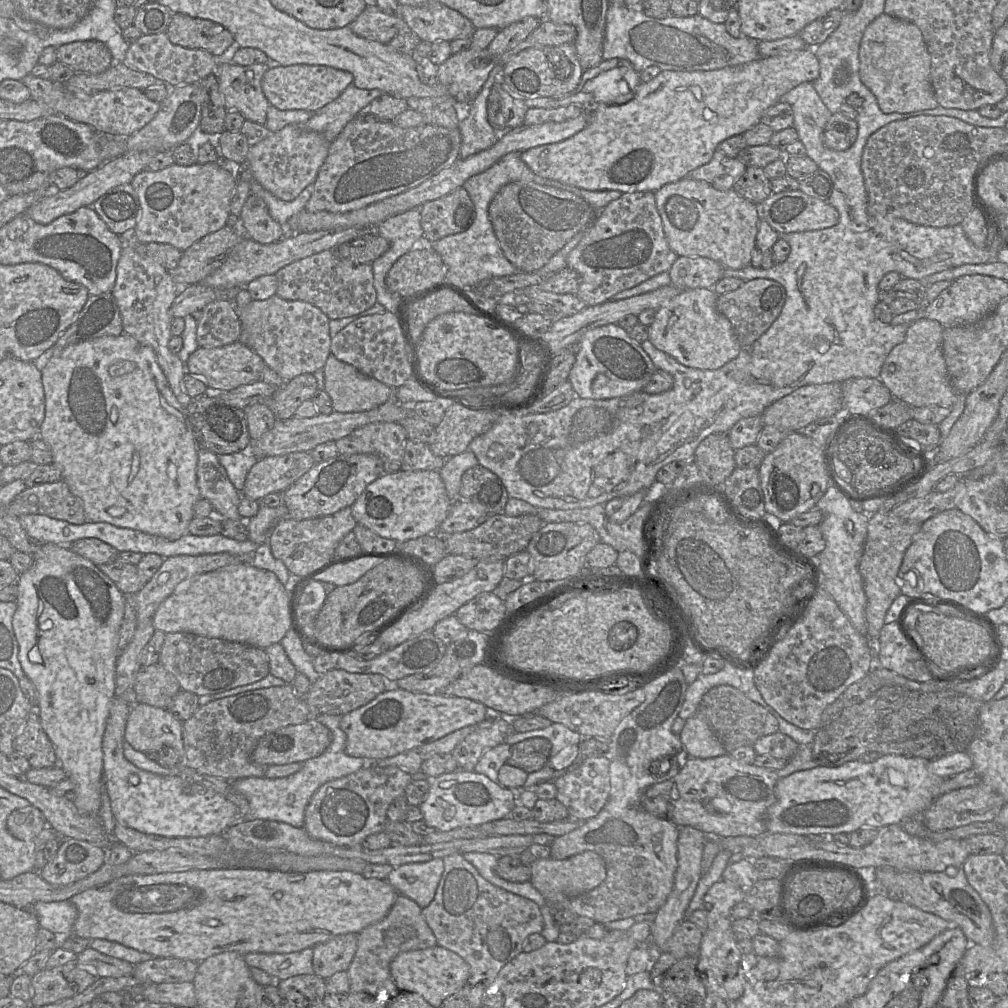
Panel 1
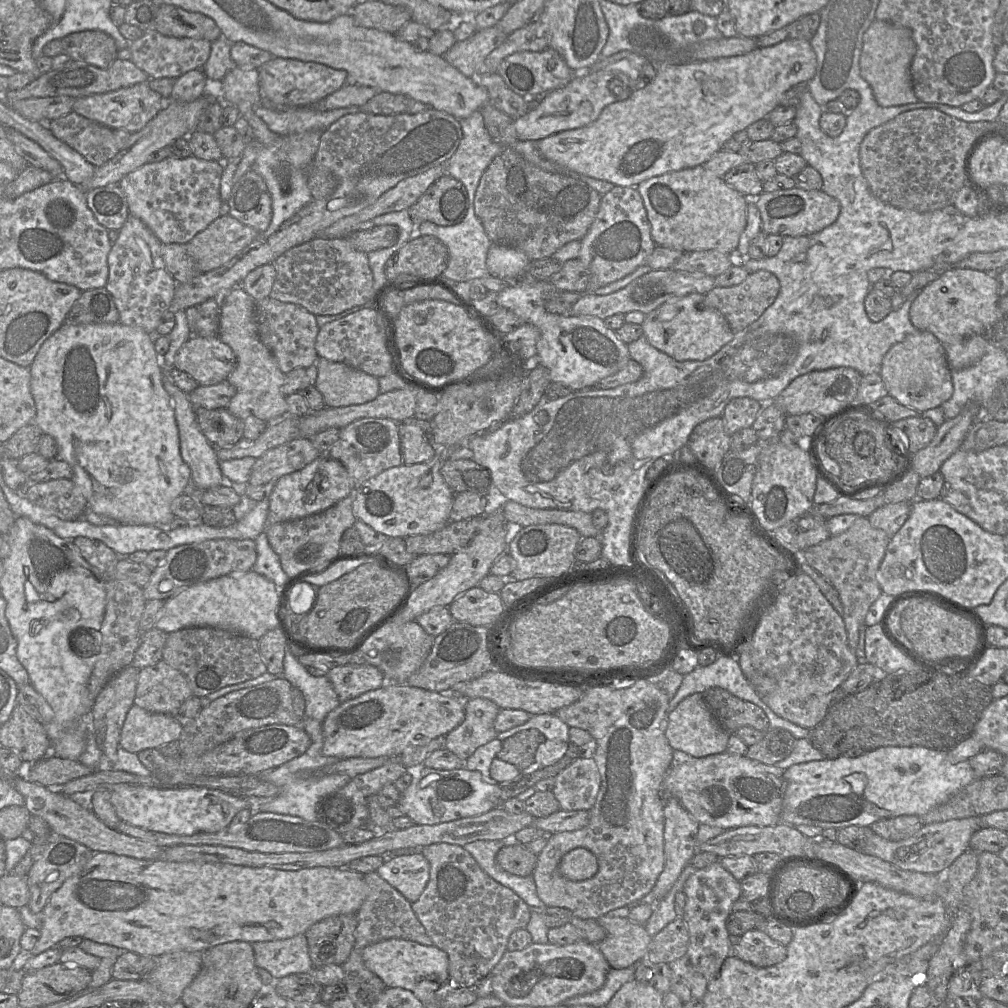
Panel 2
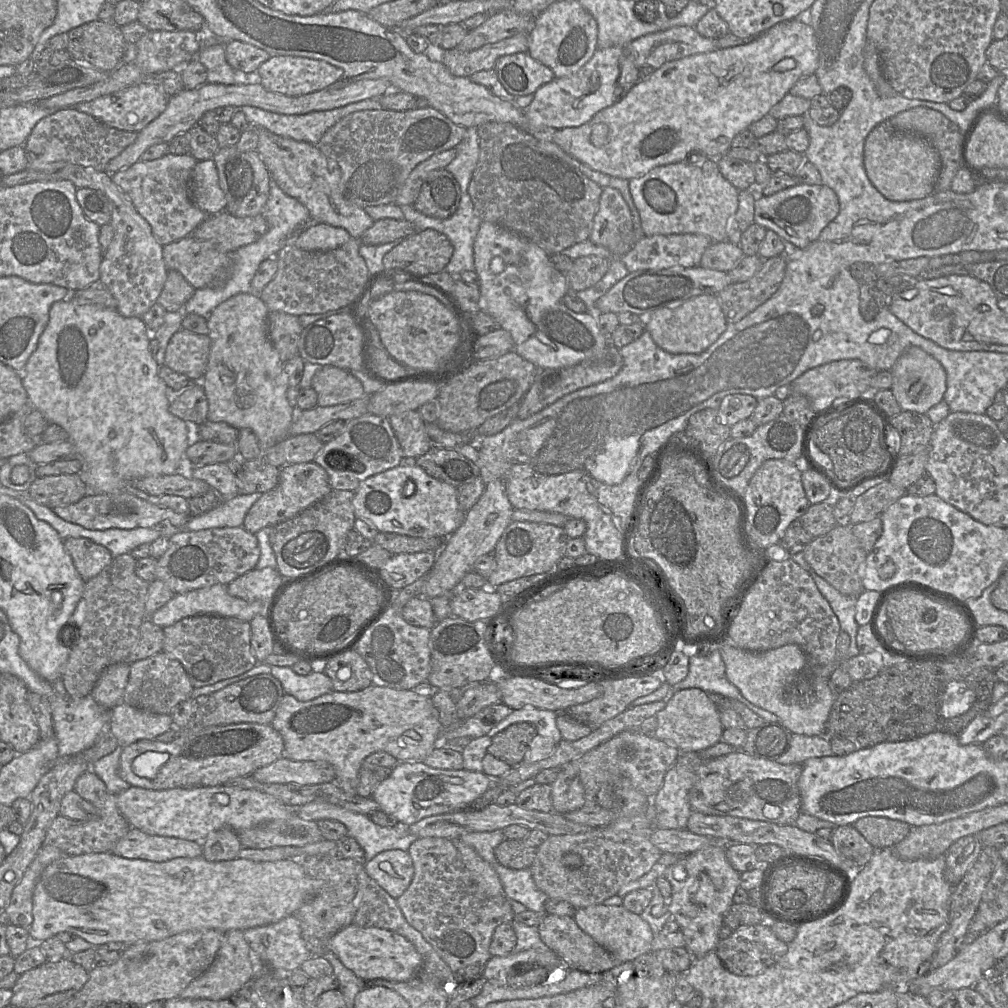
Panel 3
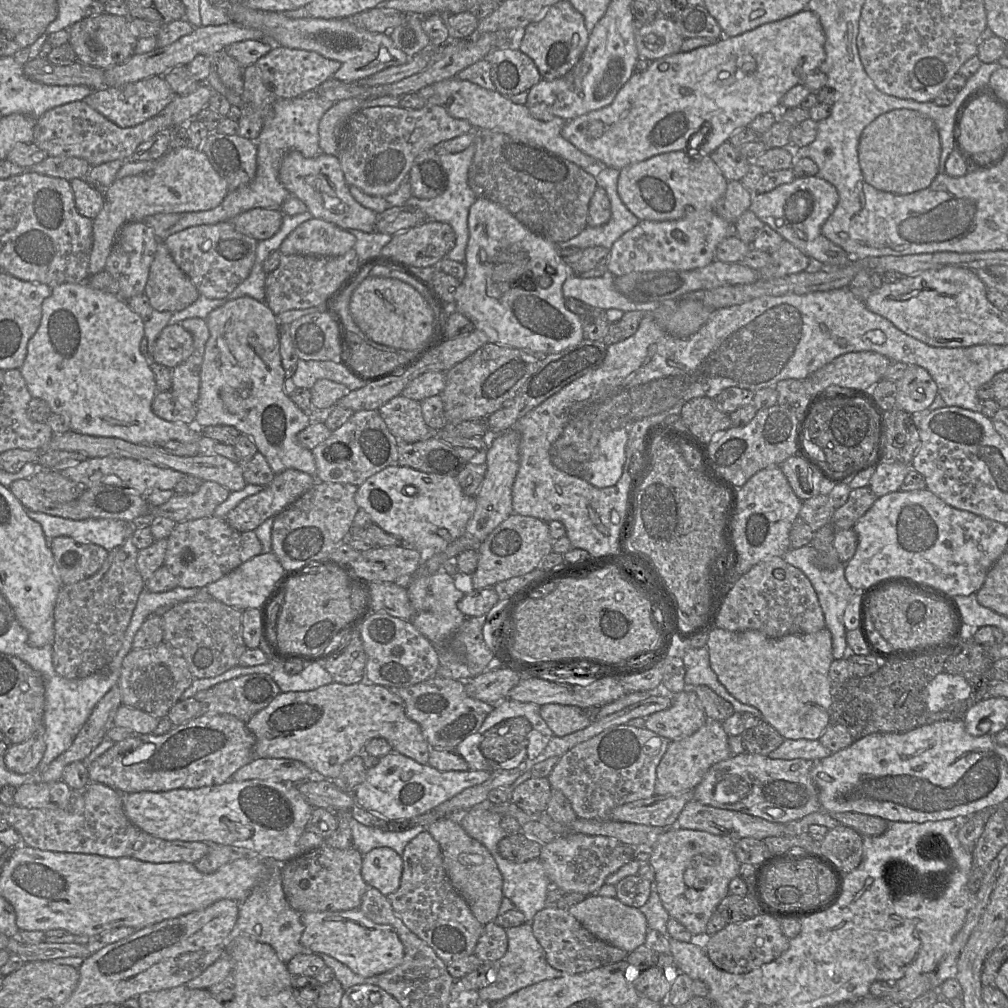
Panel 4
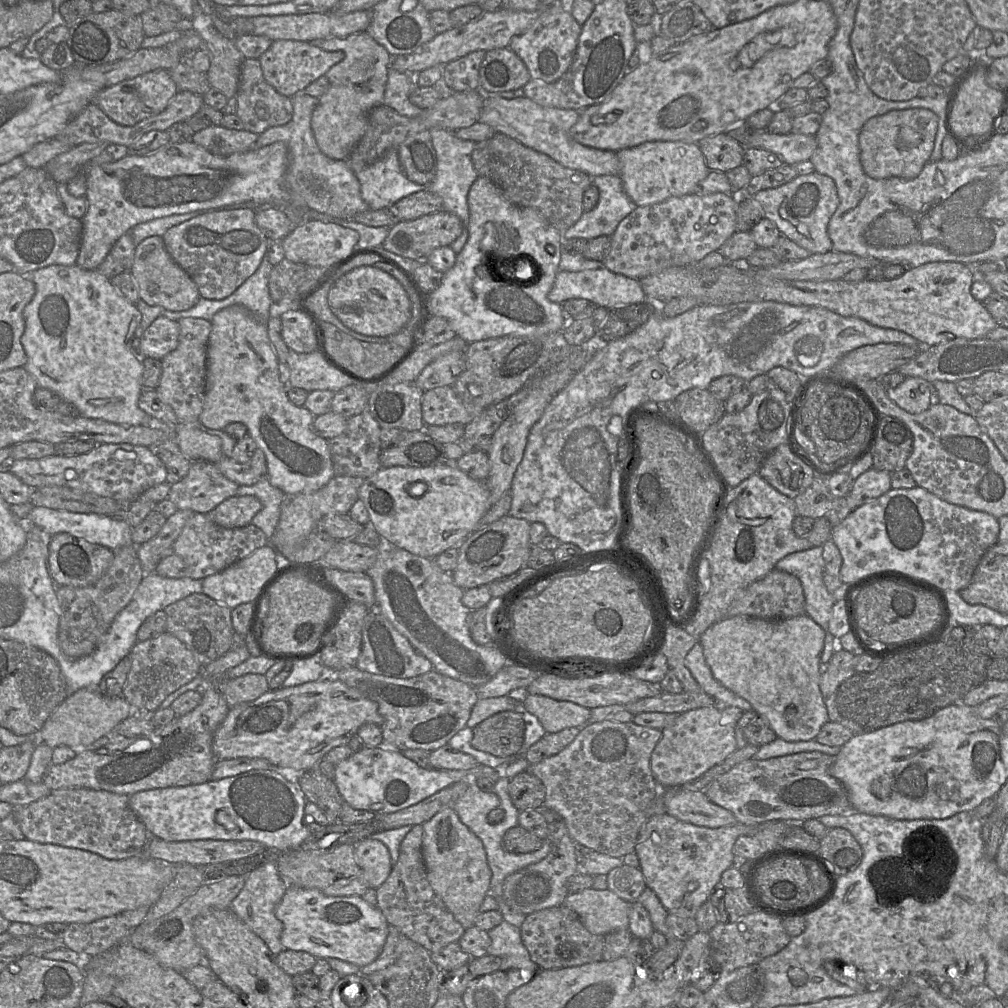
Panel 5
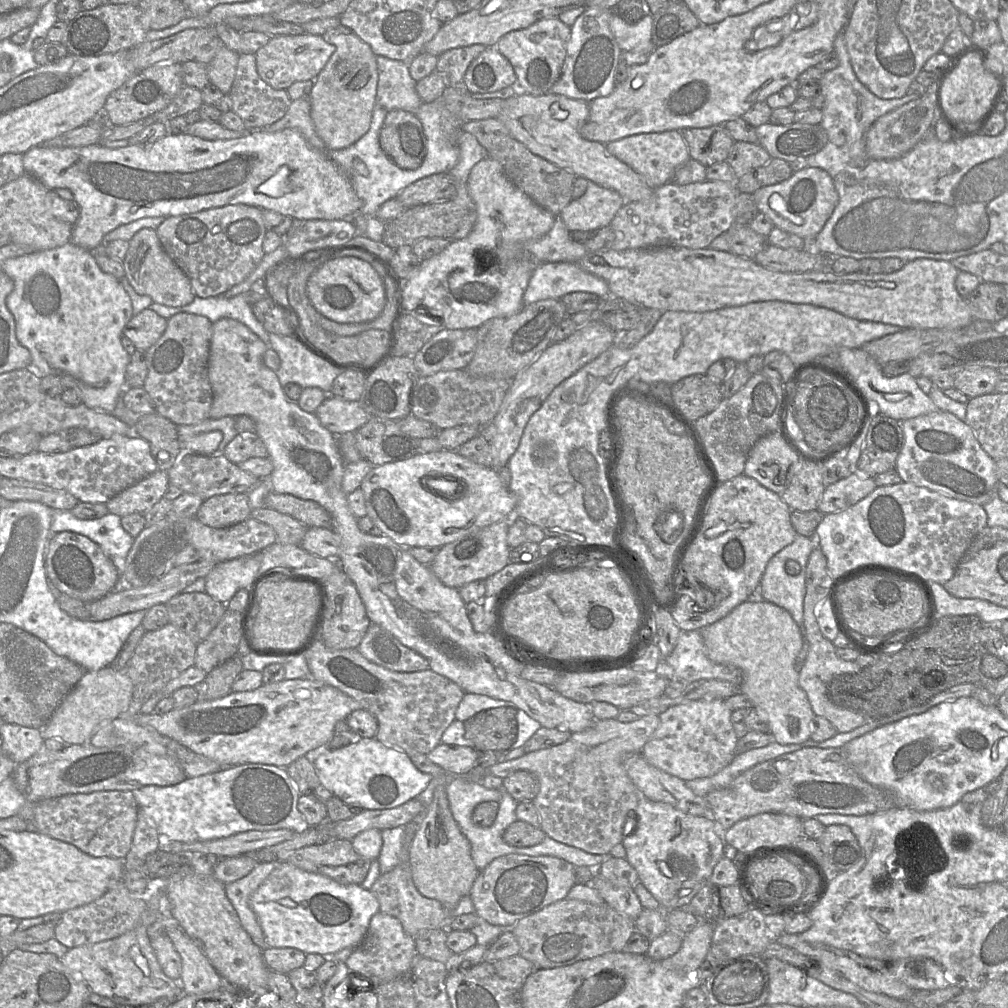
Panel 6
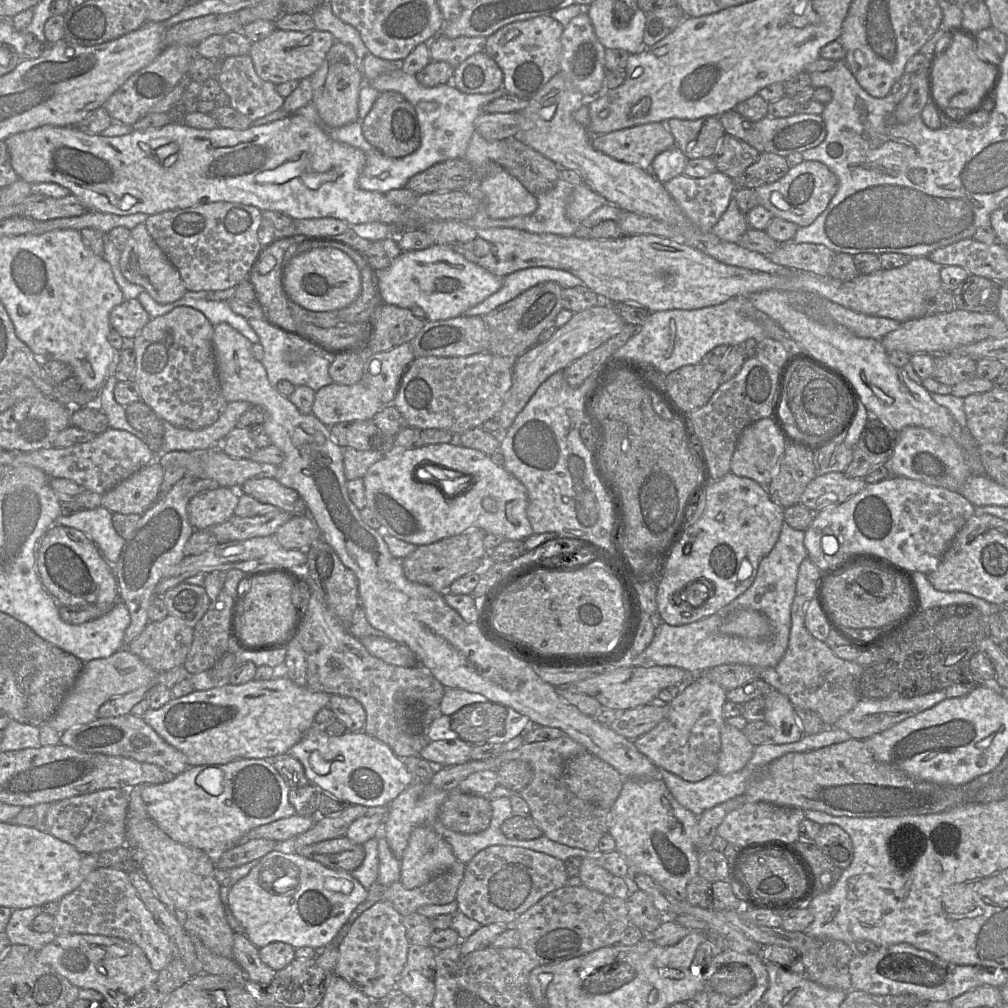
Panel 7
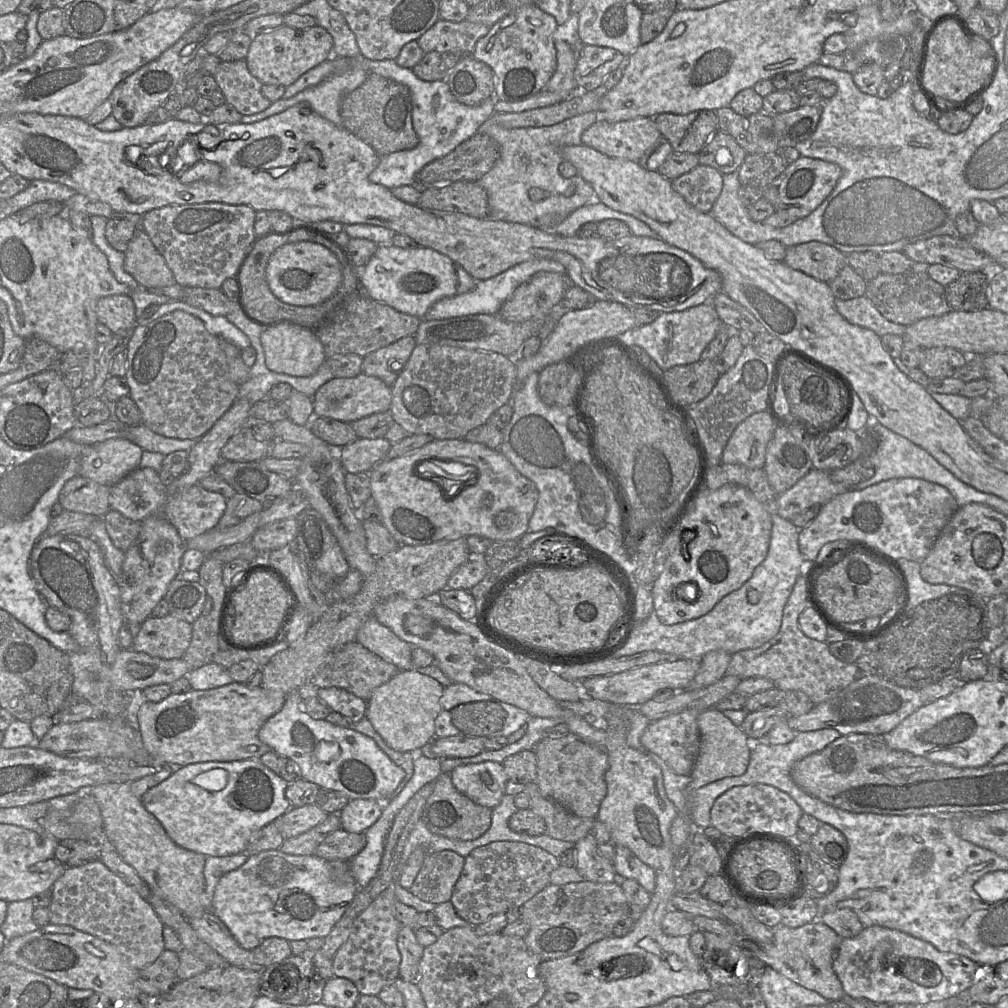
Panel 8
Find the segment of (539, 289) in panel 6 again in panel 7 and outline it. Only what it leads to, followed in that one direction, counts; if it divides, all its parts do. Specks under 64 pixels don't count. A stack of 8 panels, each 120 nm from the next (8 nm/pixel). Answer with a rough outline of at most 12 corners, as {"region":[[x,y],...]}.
{"region":[[550,267],[517,270],[502,287],[464,316],[483,316],[541,282],[585,286],[568,271]]}

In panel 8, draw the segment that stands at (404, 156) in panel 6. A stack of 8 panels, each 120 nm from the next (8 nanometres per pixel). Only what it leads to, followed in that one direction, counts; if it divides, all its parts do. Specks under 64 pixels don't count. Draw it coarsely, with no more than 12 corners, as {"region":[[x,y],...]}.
{"region":[[377,74],[343,97],[343,127],[380,156],[418,145],[410,89]]}

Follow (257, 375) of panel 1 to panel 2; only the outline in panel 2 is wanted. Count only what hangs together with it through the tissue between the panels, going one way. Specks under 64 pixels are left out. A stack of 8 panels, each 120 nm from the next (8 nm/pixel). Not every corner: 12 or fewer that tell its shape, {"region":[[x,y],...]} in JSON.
{"region":[[192,335],[174,367],[200,386],[227,381],[236,357],[218,337]]}

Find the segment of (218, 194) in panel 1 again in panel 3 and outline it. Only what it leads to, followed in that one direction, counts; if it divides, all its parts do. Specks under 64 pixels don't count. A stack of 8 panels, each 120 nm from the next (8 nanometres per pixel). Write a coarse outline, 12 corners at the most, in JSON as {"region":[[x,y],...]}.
{"region":[[190,154],[111,175],[162,246],[208,216],[192,202]]}

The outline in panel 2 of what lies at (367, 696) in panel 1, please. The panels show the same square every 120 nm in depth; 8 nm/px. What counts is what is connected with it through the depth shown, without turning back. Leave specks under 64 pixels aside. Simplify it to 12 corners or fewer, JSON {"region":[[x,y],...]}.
{"region":[[365,662],[331,668],[326,676],[340,702],[388,682]]}

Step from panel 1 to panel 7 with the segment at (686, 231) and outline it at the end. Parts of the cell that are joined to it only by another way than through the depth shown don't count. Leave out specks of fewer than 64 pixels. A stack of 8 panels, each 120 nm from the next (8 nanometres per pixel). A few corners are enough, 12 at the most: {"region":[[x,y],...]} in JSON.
{"region":[[653,122],[594,135],[591,144],[615,160],[650,171],[673,148]]}

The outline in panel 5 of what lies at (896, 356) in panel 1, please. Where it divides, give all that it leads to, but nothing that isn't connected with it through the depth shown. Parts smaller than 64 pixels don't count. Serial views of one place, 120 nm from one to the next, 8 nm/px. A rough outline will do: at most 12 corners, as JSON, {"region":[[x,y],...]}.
{"region":[[905,377],[886,391],[910,414],[927,410],[930,382]]}

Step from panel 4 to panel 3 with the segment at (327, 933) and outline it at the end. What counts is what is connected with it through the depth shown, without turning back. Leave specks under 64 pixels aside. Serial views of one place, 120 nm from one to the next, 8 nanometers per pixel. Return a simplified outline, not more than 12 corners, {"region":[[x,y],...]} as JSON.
{"region":[[354,923],[329,951],[365,982],[407,982],[423,964],[400,934]]}

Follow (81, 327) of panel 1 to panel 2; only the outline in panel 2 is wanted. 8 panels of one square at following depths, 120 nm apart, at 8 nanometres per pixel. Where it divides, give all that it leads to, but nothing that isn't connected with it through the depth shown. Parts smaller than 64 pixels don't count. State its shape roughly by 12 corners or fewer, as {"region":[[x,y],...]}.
{"region":[[105,288],[83,291],[66,323],[115,324],[119,312]]}

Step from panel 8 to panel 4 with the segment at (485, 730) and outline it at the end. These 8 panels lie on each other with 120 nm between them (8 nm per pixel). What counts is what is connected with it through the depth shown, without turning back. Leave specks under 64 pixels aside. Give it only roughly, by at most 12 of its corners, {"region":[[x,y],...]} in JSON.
{"region":[[527,718],[500,721],[479,748],[490,772],[515,757],[532,730]]}

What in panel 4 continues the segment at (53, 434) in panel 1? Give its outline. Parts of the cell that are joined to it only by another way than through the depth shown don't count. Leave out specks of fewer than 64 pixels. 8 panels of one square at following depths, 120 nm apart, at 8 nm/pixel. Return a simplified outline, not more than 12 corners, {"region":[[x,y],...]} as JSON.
{"region":[[52,287],[20,367],[70,431],[199,442],[156,416],[144,321]]}

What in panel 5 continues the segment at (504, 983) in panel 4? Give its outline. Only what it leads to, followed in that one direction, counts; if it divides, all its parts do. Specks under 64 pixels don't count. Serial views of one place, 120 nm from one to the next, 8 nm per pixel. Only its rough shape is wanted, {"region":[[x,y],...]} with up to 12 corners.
{"region":[[505,921],[488,931],[488,954],[502,971],[538,972],[520,928]]}

